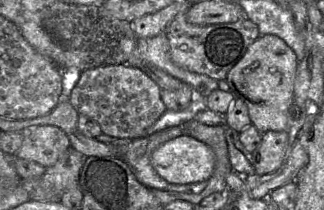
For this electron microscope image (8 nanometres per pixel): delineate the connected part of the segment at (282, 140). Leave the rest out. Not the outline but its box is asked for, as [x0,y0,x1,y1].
[252,131,288,175]

